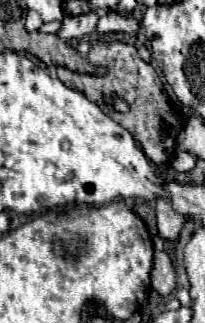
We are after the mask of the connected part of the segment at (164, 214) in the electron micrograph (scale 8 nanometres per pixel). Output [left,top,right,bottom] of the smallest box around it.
[155,197,185,241]

